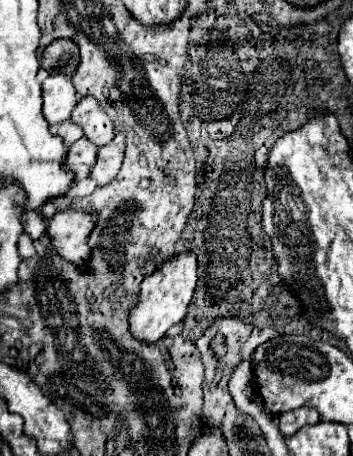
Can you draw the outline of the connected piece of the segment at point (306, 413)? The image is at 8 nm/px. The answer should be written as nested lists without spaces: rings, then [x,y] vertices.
[[[302,406],[302,408],[296,408],[292,412],[286,412],[280,416],[280,432],[288,438],[292,434],[296,434],[302,426],[308,426],[308,424],[318,424],[320,422],[320,414],[316,408],[308,408],[308,406]]]

